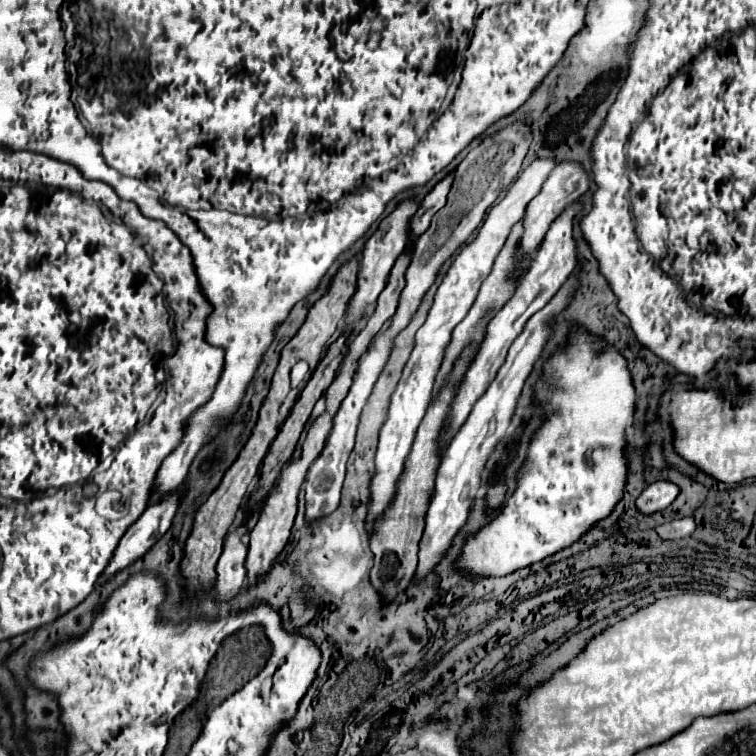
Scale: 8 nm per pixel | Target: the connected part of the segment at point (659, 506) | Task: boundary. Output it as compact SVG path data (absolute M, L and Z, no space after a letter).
M655 481L635 499L635 507L639 513L651 515L667 509L677 495L679 495L679 487L673 485L671 481Z

